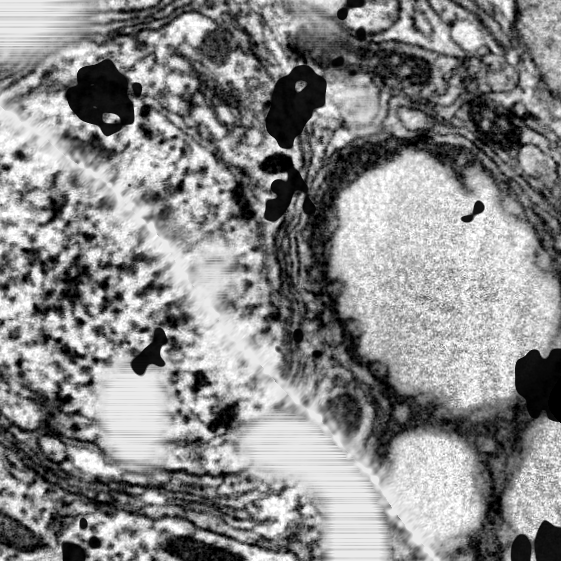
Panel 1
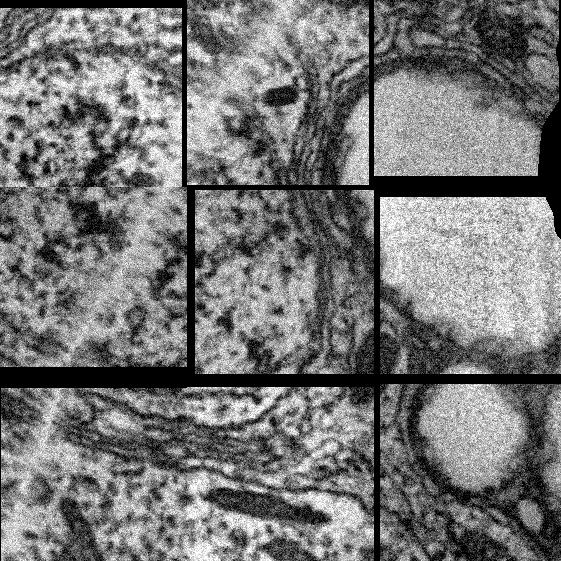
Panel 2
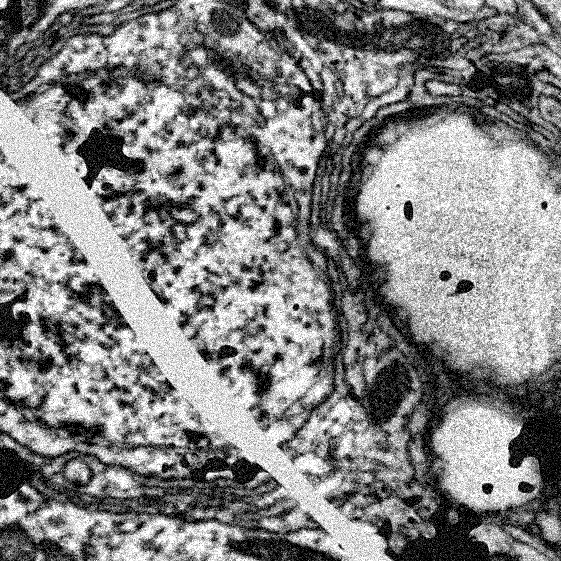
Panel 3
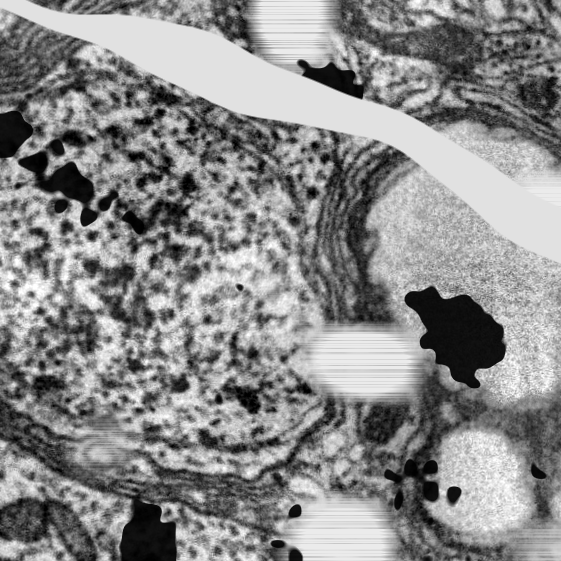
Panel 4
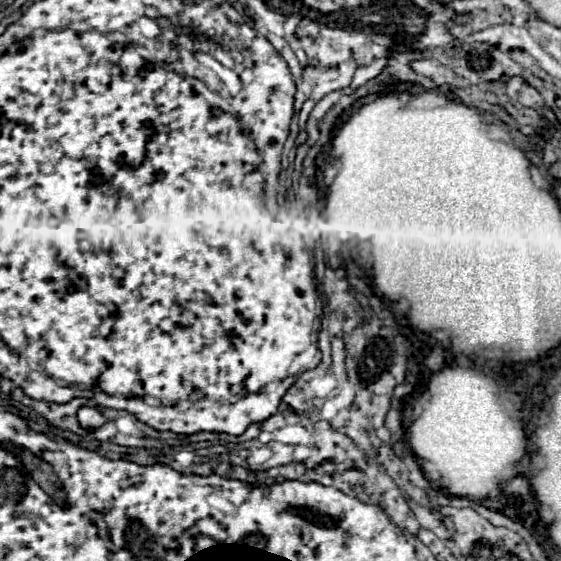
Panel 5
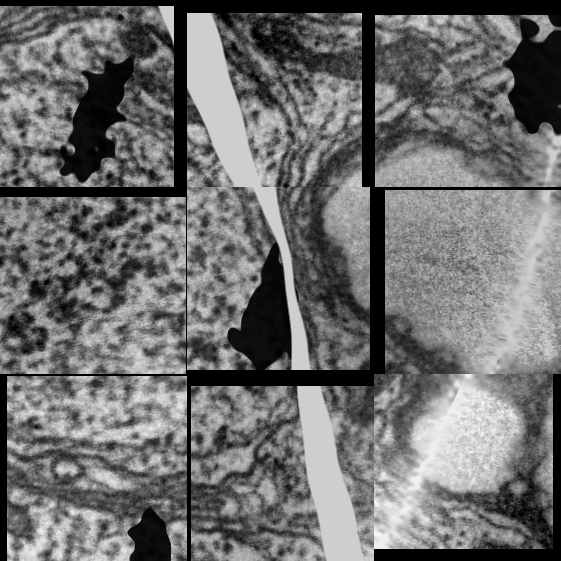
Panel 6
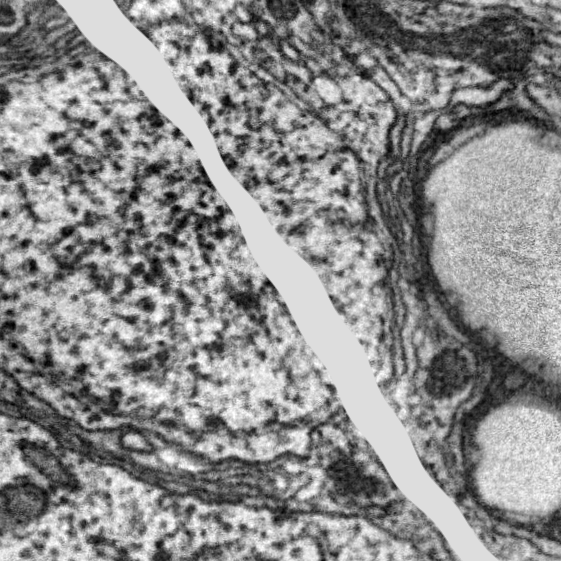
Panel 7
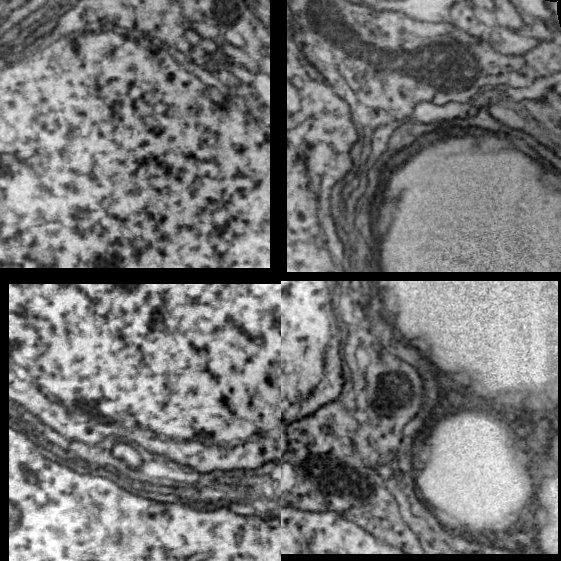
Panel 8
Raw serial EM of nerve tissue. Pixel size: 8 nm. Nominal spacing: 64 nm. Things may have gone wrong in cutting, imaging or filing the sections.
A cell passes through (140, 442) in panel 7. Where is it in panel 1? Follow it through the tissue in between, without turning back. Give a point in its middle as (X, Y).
(53, 448)

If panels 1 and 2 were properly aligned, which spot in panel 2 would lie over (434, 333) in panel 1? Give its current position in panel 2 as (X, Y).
(462, 267)

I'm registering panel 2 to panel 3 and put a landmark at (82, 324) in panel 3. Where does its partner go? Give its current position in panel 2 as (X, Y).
(87, 256)

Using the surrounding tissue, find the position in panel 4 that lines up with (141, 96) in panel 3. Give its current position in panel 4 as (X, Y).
(151, 112)

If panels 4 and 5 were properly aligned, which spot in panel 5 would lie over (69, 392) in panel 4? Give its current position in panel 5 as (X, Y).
(54, 350)

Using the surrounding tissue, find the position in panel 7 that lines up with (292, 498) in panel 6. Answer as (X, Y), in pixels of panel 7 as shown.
(350, 480)

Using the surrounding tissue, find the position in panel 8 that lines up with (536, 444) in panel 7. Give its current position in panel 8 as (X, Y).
(486, 457)

